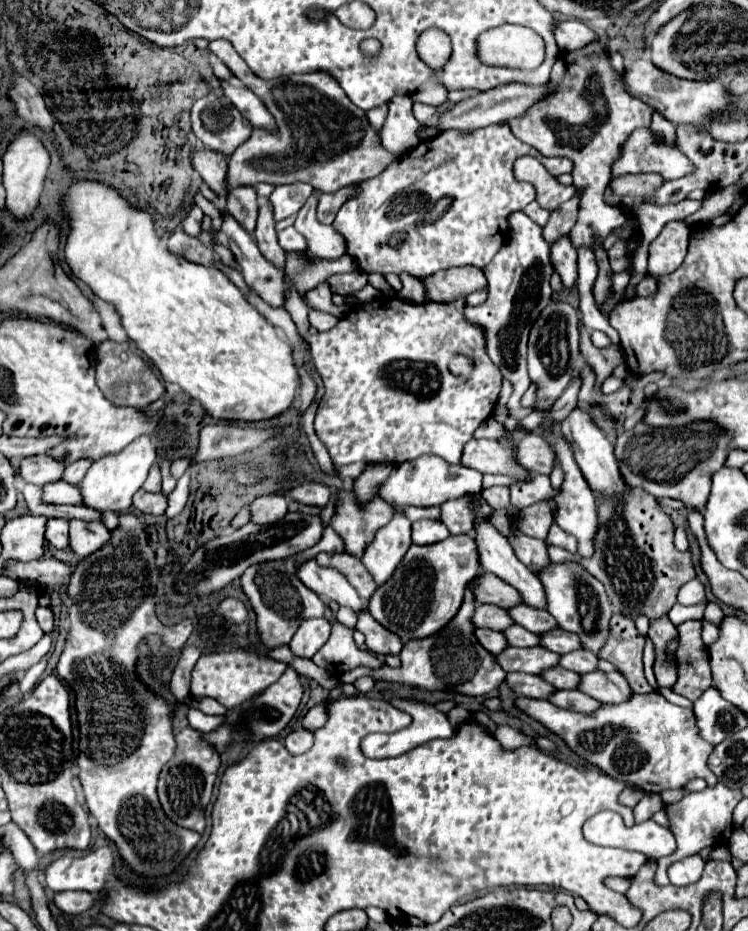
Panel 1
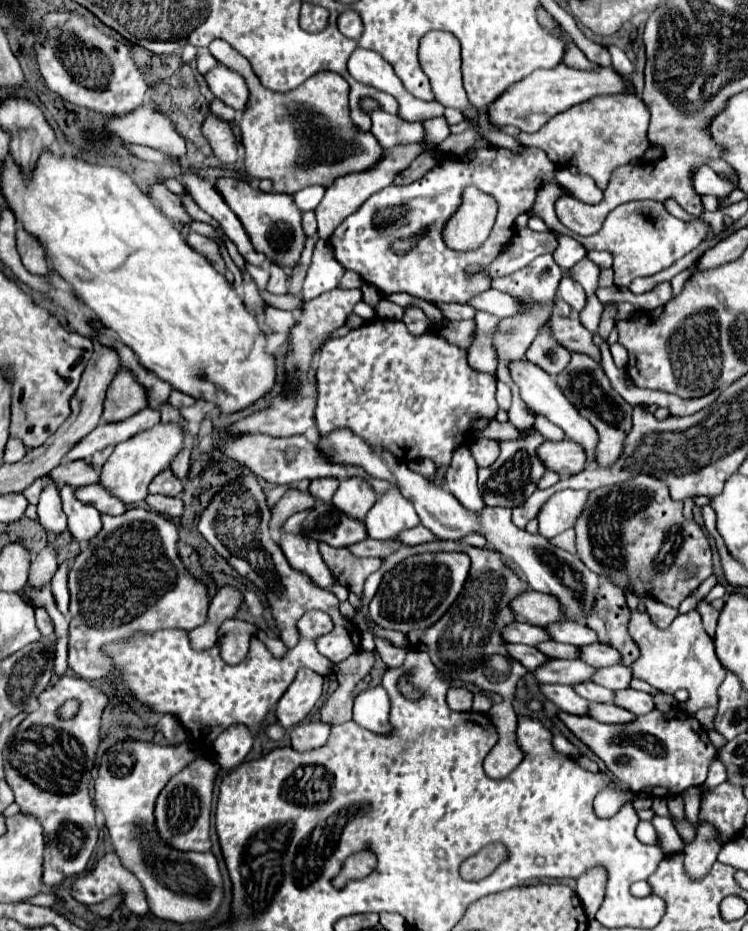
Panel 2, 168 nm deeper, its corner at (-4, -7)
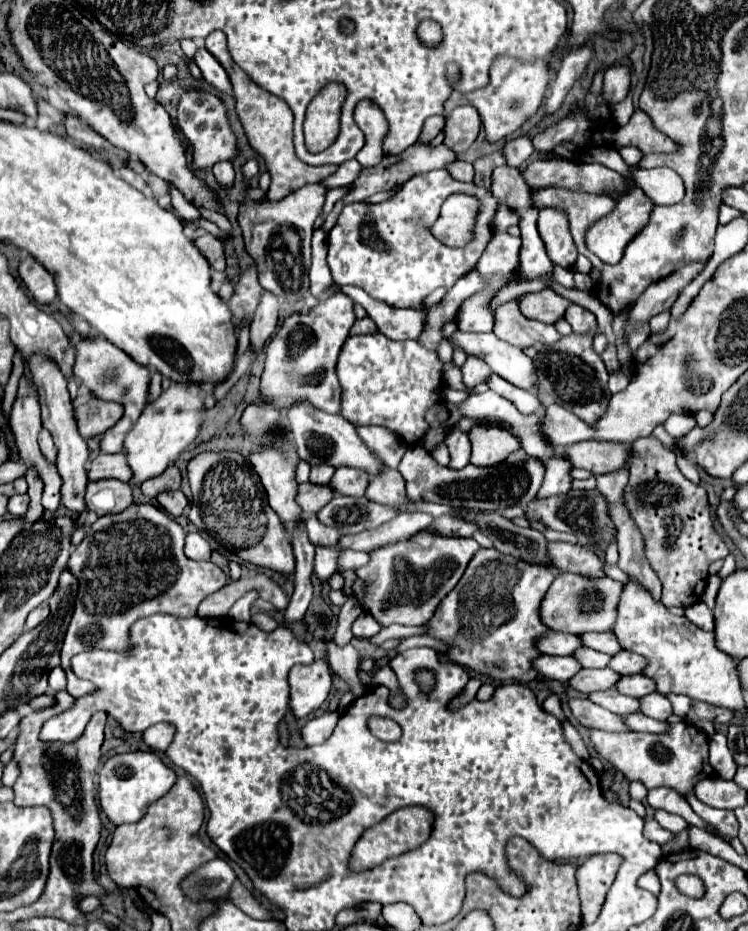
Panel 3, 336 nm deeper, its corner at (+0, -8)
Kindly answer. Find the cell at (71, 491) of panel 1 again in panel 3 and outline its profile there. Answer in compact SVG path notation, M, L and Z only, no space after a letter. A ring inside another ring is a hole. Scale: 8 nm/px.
M115 478L89 482L85 502L87 508L94 511L98 516L119 513L133 502L131 486L127 482L121 482Z

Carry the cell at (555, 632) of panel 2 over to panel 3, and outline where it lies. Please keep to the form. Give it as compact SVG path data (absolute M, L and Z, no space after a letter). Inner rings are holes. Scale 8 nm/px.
M603 632L603 634L581 634L583 642L587 642L589 648L595 648L599 652L607 652L607 654L617 654L621 652L621 644L617 640L617 636L613 632Z

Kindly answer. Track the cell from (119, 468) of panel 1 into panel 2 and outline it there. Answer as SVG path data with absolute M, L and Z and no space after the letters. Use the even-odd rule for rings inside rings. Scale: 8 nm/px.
M157 423L153 429L141 431L135 437L119 443L107 463L101 467L101 479L99 485L103 485L113 497L121 499L127 507L139 505L149 493L147 487L151 479L169 467L171 459L175 457L175 451L181 449L183 443L183 431L175 423Z

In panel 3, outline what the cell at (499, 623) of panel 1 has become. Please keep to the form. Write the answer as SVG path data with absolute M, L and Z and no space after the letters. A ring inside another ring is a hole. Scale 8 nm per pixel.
M549 630L541 640L539 640L539 648L543 650L543 654L561 654L561 656L571 656L575 654L575 650L579 650L583 646L581 638L575 634L555 634L553 630Z

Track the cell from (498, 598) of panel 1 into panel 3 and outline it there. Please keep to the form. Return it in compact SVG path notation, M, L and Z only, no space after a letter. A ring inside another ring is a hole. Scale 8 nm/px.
M563 572L551 588L547 590L547 596L541 606L541 618L547 628L555 632L569 632L569 634L585 634L585 632L609 632L613 630L613 624L617 620L617 602L623 592L623 584L601 576L601 578L589 578L581 574Z

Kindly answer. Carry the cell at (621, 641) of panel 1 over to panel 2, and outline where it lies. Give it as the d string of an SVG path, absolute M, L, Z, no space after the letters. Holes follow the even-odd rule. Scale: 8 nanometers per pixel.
M601 581L599 597L597 597L597 601L595 601L595 613L589 615L587 625L597 633L599 643L611 645L613 649L619 651L619 655L621 655L621 665L625 665L625 667L631 667L631 665L639 659L639 647L637 647L637 643L633 641L633 637L629 635L629 629L627 629L629 619L631 619L631 611L629 611L629 607L627 607L623 589L611 585L609 581Z

